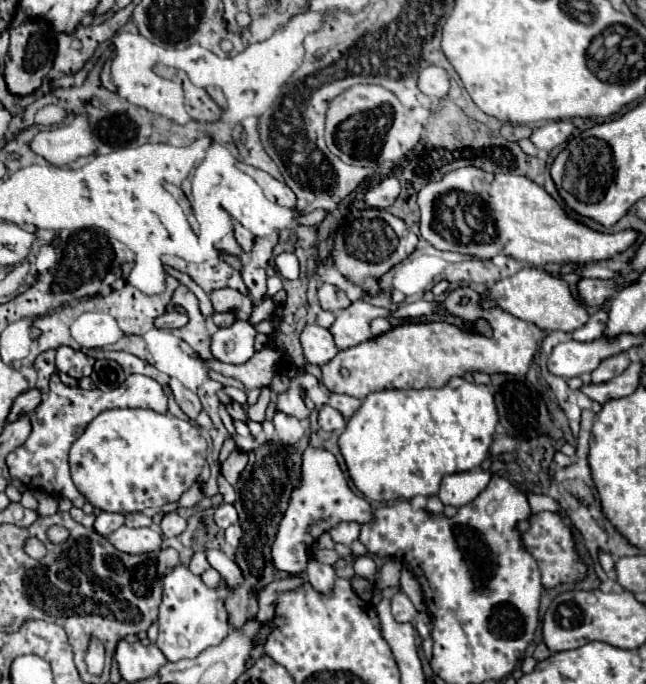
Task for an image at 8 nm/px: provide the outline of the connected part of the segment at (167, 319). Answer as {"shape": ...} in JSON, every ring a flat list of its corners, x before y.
{"shape":[[168,311,154,321,154,325,158,329,180,329,186,323,188,323,188,317,184,313,178,313,178,311]]}

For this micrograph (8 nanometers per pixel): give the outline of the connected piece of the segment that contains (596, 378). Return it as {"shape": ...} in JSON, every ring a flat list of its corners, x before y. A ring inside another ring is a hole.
{"shape":[[626,351,618,353,618,355,612,355,612,357,604,359,598,365,598,369,592,373,592,383,604,383,604,381,620,375,628,365,630,365,630,359,628,359]]}

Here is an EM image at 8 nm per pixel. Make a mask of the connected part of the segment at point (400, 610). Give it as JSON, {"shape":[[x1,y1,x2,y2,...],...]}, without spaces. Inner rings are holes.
{"shape":[[398,591,394,597,392,597,392,615,396,621,404,623,404,621,412,621,416,617,416,609,412,605,412,601,402,593]]}

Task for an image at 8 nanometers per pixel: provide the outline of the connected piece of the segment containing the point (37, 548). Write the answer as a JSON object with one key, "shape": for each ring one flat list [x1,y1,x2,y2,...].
{"shape":[[28,539,24,550,30,557,32,557,32,559,36,560,40,560,46,555,46,547,44,547,44,543,38,541,38,539]]}

